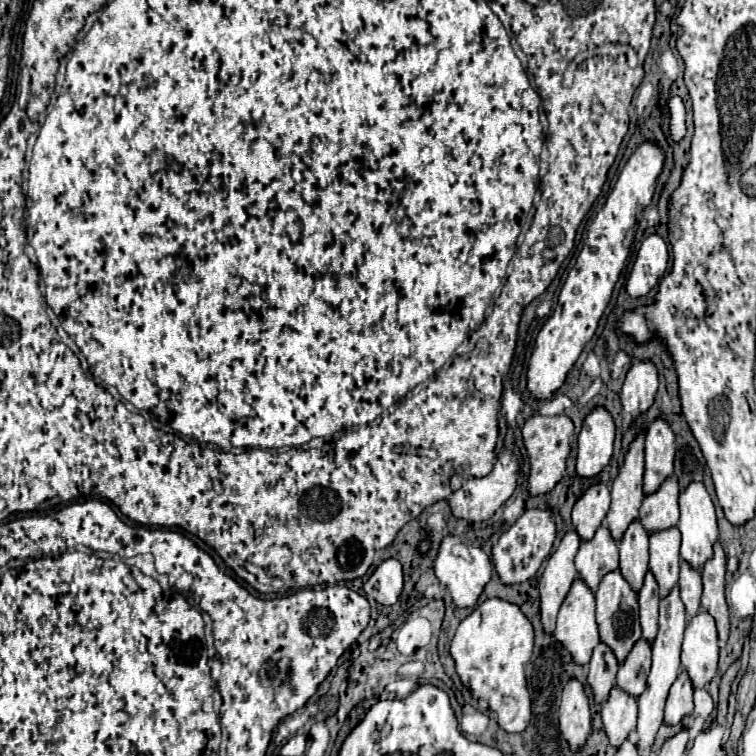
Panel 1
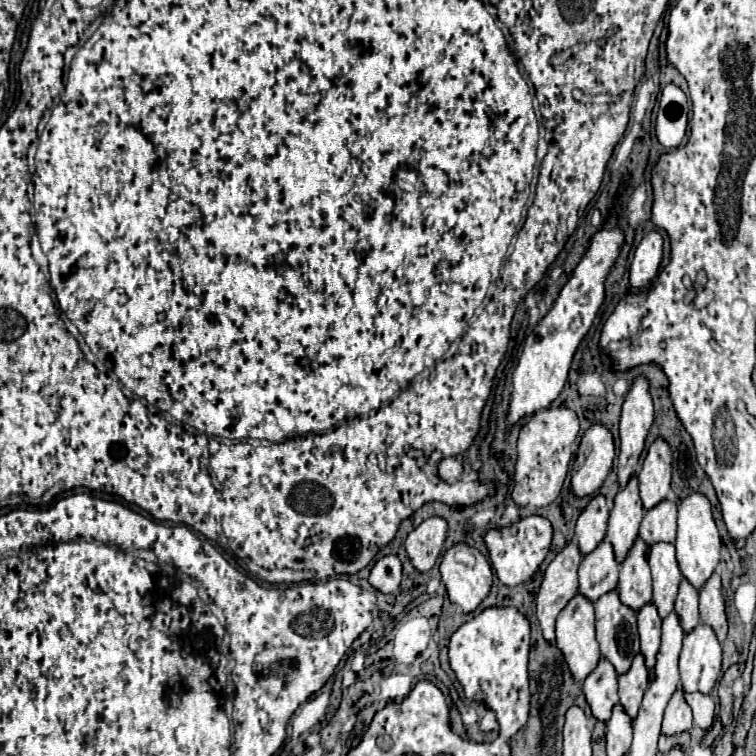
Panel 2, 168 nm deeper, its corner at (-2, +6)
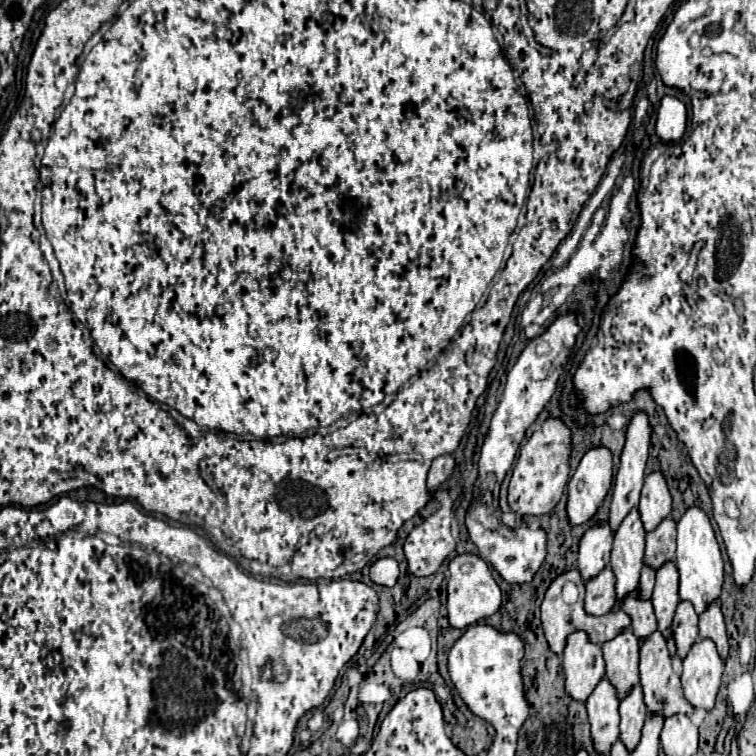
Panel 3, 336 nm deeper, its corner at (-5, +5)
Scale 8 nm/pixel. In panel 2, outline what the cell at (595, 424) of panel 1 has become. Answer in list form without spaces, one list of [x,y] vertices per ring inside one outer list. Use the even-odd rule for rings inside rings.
[[[592,426],[584,432],[580,442],[580,456],[576,454],[572,466],[572,494],[576,498],[592,496],[604,484],[614,462],[614,438],[604,426]]]

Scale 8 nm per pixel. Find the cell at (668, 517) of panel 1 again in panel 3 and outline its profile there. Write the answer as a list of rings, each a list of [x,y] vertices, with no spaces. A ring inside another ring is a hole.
[[[671,517],[663,519],[653,531],[647,533],[645,563],[651,567],[661,567],[665,561],[675,559],[675,521]]]

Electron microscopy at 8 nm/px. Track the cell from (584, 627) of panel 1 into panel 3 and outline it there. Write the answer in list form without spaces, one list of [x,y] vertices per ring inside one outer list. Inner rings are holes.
[[[573,631],[563,651],[563,671],[567,693],[577,701],[585,701],[605,675],[601,645],[589,641],[585,631]]]

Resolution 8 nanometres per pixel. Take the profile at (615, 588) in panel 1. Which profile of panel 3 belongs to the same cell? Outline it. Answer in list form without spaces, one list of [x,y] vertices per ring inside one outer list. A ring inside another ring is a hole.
[[[625,627],[617,637],[605,641],[601,647],[607,677],[615,685],[617,695],[623,699],[623,695],[639,683],[639,639],[633,635],[631,627]]]

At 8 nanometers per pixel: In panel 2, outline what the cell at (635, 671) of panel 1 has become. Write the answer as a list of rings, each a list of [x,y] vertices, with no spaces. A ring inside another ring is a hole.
[[[638,654],[630,666],[630,670],[622,676],[618,676],[618,694],[620,694],[620,706],[624,706],[624,712],[634,720],[644,696],[644,690],[648,688],[648,670],[644,666],[642,654]]]

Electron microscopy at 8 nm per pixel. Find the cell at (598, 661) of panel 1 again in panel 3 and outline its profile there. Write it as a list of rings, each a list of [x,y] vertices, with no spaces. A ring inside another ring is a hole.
[[[603,677],[587,697],[587,713],[595,749],[609,755],[611,743],[619,739],[619,697],[607,677]]]

